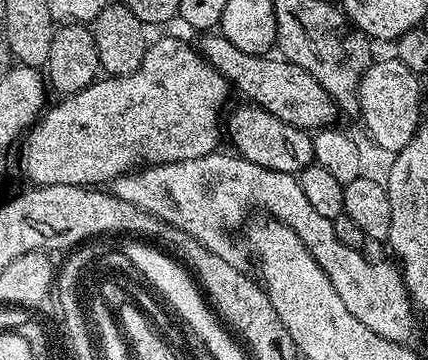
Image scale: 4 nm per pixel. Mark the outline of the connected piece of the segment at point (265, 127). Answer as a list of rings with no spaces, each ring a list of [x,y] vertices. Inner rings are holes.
[[[247,102],[231,116],[231,125],[226,125],[225,132],[231,135],[235,143],[234,151],[244,156],[249,162],[257,166],[265,166],[269,170],[298,174],[313,163],[314,142],[304,129],[289,126],[289,122],[281,122],[273,114],[269,114],[264,108],[256,108],[254,104]]]

